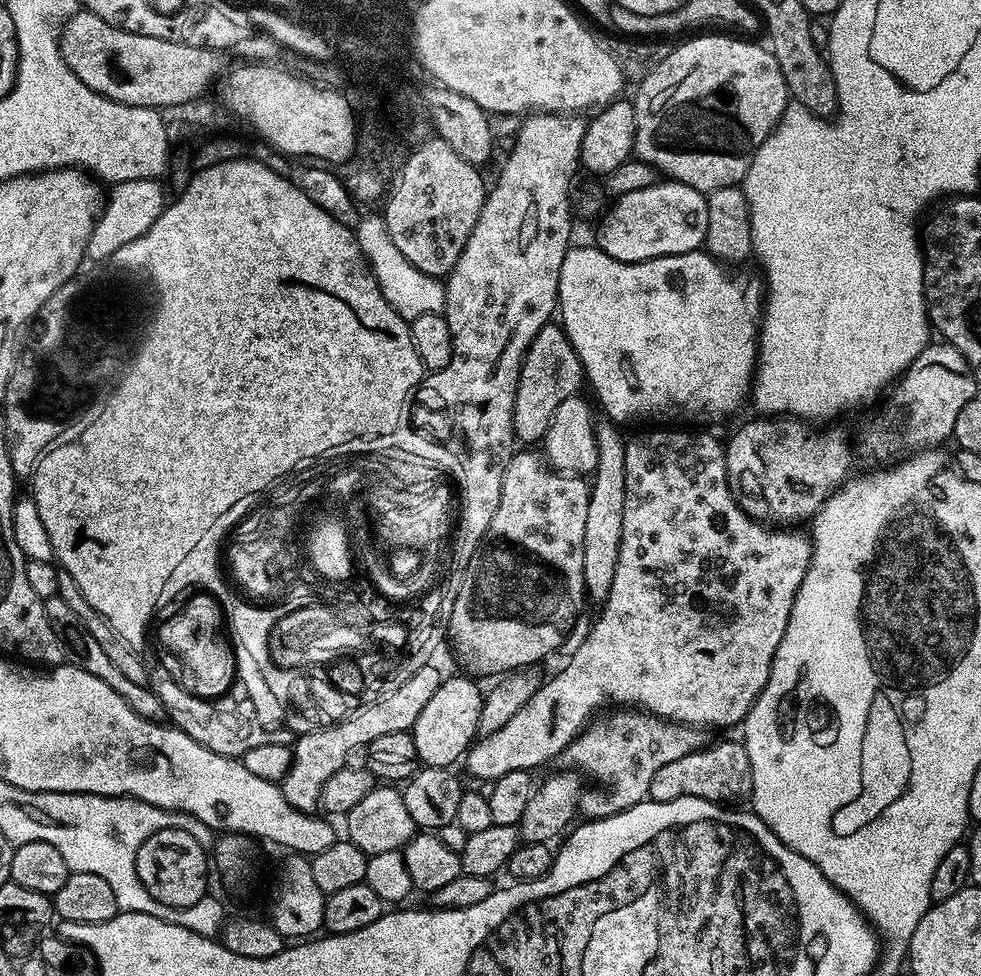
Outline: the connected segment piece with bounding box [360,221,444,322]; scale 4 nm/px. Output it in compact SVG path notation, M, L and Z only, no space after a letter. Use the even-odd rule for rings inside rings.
M383 221L376 224L376 228L372 228L372 236L364 236L364 245L360 249L369 268L376 275L376 281L386 302L390 302L390 306L394 306L394 310L398 310L398 314L405 320L411 322L417 320L419 316L443 313L444 284L437 277L427 276L422 270L406 262L406 258L402 258L402 250L398 250L398 246L390 242L390 234Z

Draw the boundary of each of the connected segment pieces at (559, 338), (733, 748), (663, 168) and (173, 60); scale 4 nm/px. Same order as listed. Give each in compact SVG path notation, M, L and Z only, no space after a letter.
M556 322L544 324L530 342L524 361L520 364L513 406L515 439L519 443L521 440L524 446L539 445L554 418L554 410L558 410L566 398L577 395L581 391L580 383L583 385L585 380L584 367L580 365L578 354L573 350L563 327Z
M720 740L717 744L711 744L686 754L675 762L666 762L666 766L662 766L662 770L650 778L647 799L674 802L674 798L693 796L721 806L735 805L735 800L747 801L752 794L752 767L743 743Z
M708 34L693 35L693 40L673 47L665 60L635 85L632 109L636 137L632 151L635 159L644 160L657 173L707 194L743 181L754 154L787 110L790 95L778 61L764 44L751 44L748 38L735 40L732 34L704 35Z
M77 10L73 16L67 17L59 29L58 39L66 66L70 66L72 73L82 83L90 86L90 90L114 102L122 102L126 106L142 106L159 110L172 104L199 100L207 93L204 91L212 83L213 85L217 83L216 75L220 72L221 53L219 51L183 44L181 40L167 40L143 36L137 32L127 32L102 22L102 18L98 18L98 14L90 10Z

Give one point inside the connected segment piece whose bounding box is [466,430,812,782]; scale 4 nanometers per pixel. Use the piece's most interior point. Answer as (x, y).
(702, 592)

